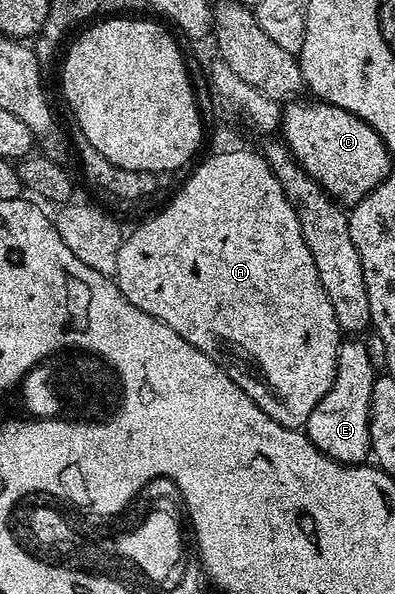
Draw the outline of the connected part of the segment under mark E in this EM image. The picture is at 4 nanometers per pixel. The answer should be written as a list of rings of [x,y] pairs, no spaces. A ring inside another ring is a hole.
[[[348,338],[341,343],[336,356],[334,382],[322,402],[310,414],[306,425],[306,434],[318,451],[325,452],[331,460],[351,465],[365,463],[373,451],[372,408],[378,371],[367,346],[360,340],[363,339]]]

